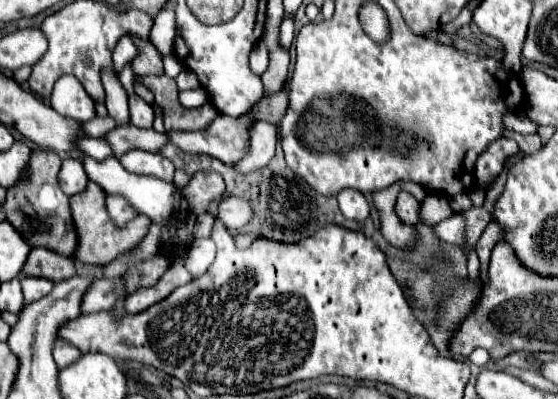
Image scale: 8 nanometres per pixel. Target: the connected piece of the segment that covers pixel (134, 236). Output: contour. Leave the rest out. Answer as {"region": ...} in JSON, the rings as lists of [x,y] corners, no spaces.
{"region":[[[87,183],[85,191],[81,191],[81,195],[73,195],[71,197],[71,213],[75,219],[75,229],[77,229],[77,237],[79,237],[79,247],[75,251],[75,259],[83,261],[83,263],[111,263],[117,255],[121,255],[123,251],[135,247],[149,231],[151,219],[147,219],[145,215],[137,215],[131,223],[127,223],[127,227],[115,227],[115,223],[111,223],[111,217],[107,215],[107,207],[105,207],[105,191],[103,187],[95,185],[95,183]]]}

